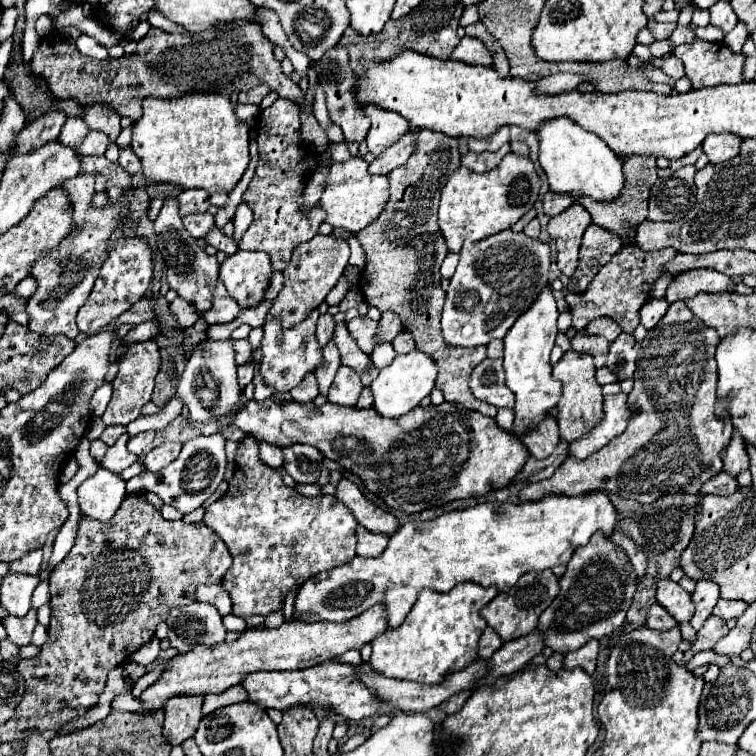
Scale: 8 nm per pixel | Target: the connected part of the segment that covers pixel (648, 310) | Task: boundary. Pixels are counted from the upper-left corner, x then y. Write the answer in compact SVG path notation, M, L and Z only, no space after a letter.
M650 298L650 300L642 306L642 310L640 310L642 326L644 326L646 330L654 328L656 322L666 314L668 306L670 306L670 304L668 304L664 298Z

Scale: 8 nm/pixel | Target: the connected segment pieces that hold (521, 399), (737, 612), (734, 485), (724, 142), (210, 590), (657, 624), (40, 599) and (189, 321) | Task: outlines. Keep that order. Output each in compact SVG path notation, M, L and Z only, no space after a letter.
M544 286L538 294L536 302L532 302L530 310L522 314L514 326L508 330L504 338L504 372L506 372L506 386L516 394L516 420L514 420L514 434L522 434L534 428L556 404L560 398L562 384L552 378L550 366L550 350L554 348L556 340L556 320L558 320L556 300L552 296L550 286Z
M718 600L718 604L714 606L714 612L712 614L716 614L716 616L720 616L722 620L730 620L730 618L738 618L738 616L742 616L742 612L746 610L746 602L742 602L742 600Z
M726 470L718 472L714 478L710 478L702 488L704 494L718 494L718 496L730 496L738 490L738 482L734 476L730 476Z
M710 134L706 142L702 142L702 148L708 160L716 164L716 162L732 160L740 152L740 144L742 138L738 138L736 134Z
M214 584L214 586L198 586L196 600L198 602L208 602L208 604L216 606L218 612L220 612L220 616L226 616L226 614L232 612L232 600L230 600L228 592L220 584Z
M656 602L656 604L652 604L650 610L648 610L648 622L646 622L646 626L658 630L658 628L676 626L676 622L674 622L674 618Z
M40 582L32 594L32 606L40 608L42 604L50 602L50 590L48 590L48 582Z
M176 298L172 304L170 304L170 312L174 314L176 322L180 324L180 328L190 328L194 326L194 322L198 320L198 314L194 310L194 306L190 302L184 302L182 298Z

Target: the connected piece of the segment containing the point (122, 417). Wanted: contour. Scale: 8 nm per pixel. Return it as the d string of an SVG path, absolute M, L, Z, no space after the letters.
M146 340L146 342L134 342L128 344L124 354L116 360L118 364L118 374L112 380L112 398L108 402L106 412L102 414L104 424L128 424L132 420L136 420L142 414L144 404L150 402L152 390L154 390L154 378L158 374L158 366L160 366L160 354L158 354L158 346L154 340Z

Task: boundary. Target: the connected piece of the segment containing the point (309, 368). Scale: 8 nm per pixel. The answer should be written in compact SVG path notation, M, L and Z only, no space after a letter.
M312 310L312 314L300 322L298 326L290 330L282 330L278 326L278 320L268 320L264 324L264 338L262 338L262 358L258 364L258 372L262 374L264 382L274 388L276 392L290 392L294 386L300 384L304 374L314 372L322 364L322 350L316 342L314 330L318 320L318 310Z

